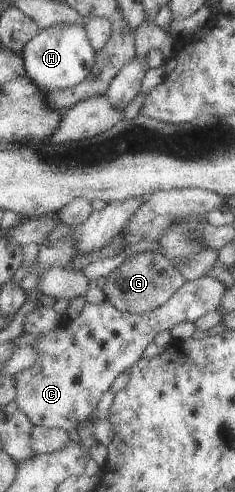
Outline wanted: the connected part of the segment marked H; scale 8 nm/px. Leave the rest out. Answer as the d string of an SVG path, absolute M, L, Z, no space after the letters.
M81 23L53 25L49 29L41 30L39 35L31 39L31 42L23 49L21 57L23 57L29 79L46 94L83 83L96 63L96 51L87 37L85 24L81 25Z

